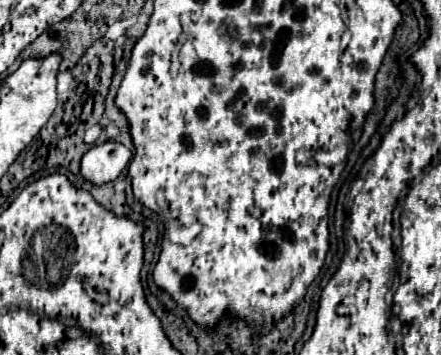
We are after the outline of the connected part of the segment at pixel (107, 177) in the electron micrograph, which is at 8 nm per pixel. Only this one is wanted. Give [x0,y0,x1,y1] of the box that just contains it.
[81,139,131,185]

